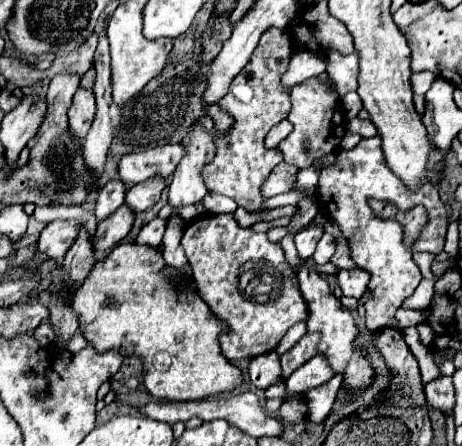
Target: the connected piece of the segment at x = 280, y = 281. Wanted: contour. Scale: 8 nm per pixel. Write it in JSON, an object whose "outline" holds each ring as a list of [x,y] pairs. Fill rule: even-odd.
{"outline":[[[233,213],[201,215],[191,221],[185,227],[181,245],[187,251],[201,297],[205,297],[215,315],[229,323],[231,333],[221,335],[221,345],[231,361],[273,351],[295,323],[309,319],[309,307],[299,291],[299,283],[289,281],[293,269],[281,245],[271,243],[265,233],[239,227]]]}

